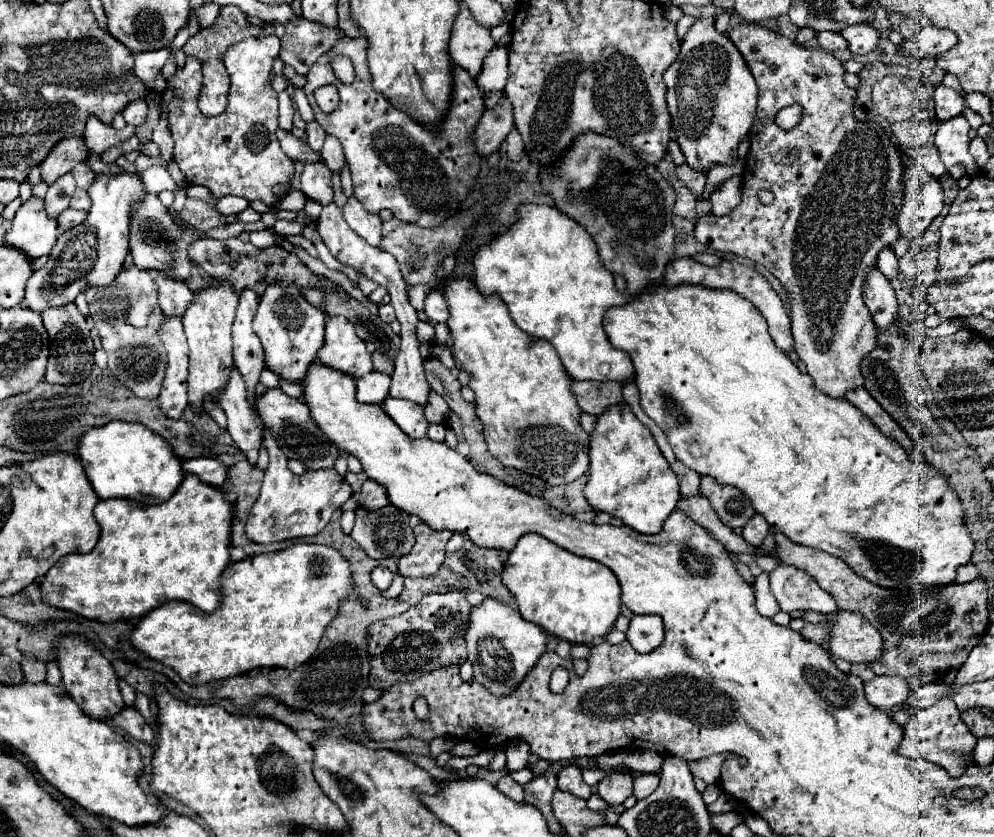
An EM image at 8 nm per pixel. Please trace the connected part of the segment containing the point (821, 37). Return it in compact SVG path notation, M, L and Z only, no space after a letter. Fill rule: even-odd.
M819 32L817 40L819 40L819 46L823 50L827 50L827 52L837 52L837 50L847 48L845 38L841 34L837 34L837 32Z

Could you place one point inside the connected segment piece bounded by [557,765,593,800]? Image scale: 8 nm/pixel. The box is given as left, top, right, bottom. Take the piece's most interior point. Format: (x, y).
(570, 778)

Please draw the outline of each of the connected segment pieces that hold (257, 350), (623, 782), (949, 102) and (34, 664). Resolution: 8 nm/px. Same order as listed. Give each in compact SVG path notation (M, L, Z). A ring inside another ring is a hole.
M251 288L239 294L239 306L233 320L233 362L245 378L249 402L255 404L255 384L259 382L259 374L265 368L261 342L251 328L253 314L257 310L257 294Z
M615 772L603 778L597 786L597 794L611 806L623 804L625 798L633 794L633 774L629 772Z
M943 84L935 86L935 96L933 96L933 102L935 102L935 112L937 112L937 120L949 120L957 114L961 114L965 102L963 102L963 96L953 90L953 88L947 88Z
M23 654L21 670L23 670L23 676L27 682L43 682L45 680L45 662L43 660L29 660Z

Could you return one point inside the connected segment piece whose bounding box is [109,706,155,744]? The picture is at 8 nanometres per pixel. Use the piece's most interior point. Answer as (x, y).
(129, 720)

